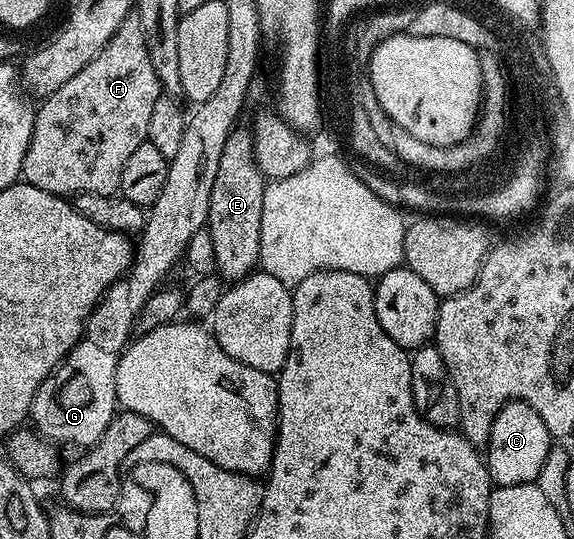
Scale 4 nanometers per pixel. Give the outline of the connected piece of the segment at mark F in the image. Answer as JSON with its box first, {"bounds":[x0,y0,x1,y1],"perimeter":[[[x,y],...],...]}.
{"bounds":[21,17,163,196],"perimeter":[[[128,17],[122,21],[120,28],[112,36],[112,40],[108,40],[108,44],[88,65],[80,68],[80,72],[76,72],[76,76],[72,76],[72,80],[68,80],[68,84],[64,84],[57,92],[45,95],[43,102],[46,103],[37,107],[34,115],[34,127],[32,128],[32,140],[28,144],[28,152],[24,156],[24,164],[22,165],[21,181],[32,184],[49,194],[59,196],[119,193],[122,189],[120,176],[124,176],[124,164],[128,164],[132,152],[136,152],[136,148],[140,148],[140,144],[144,144],[148,140],[148,120],[152,116],[152,107],[156,105],[158,98],[163,97],[163,94],[160,80],[152,68],[152,60],[148,60],[148,47],[144,44],[144,32],[140,28],[137,17]]]}

